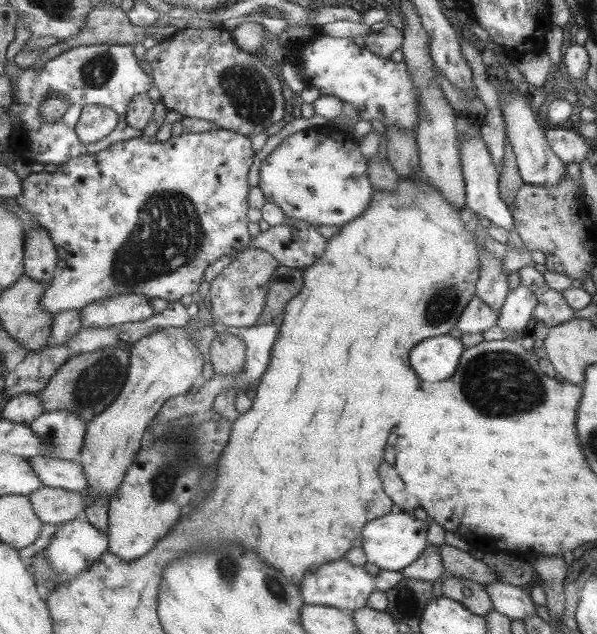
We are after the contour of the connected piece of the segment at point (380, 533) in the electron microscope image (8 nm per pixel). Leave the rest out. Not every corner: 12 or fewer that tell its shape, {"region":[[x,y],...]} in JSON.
{"region":[[397,511],[364,526],[362,548],[384,571],[426,545],[426,522]]}

